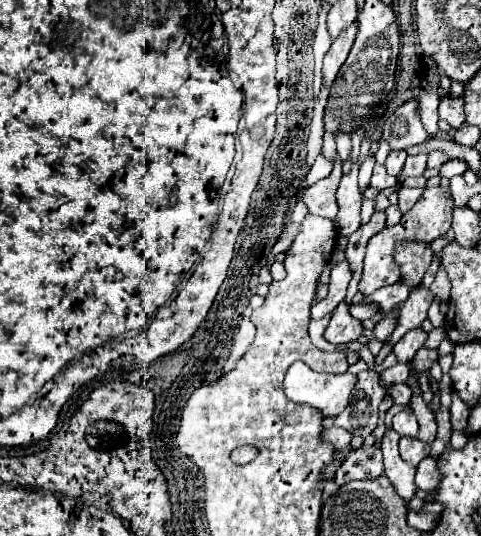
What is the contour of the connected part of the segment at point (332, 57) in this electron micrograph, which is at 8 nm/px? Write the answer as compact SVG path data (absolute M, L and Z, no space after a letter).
M353 22L349 28L345 28L339 38L333 40L329 52L325 54L325 60L323 60L323 86L331 86L339 68L343 66L343 62L347 60L347 54L353 46L353 40L355 40L355 34L357 34L357 22Z

